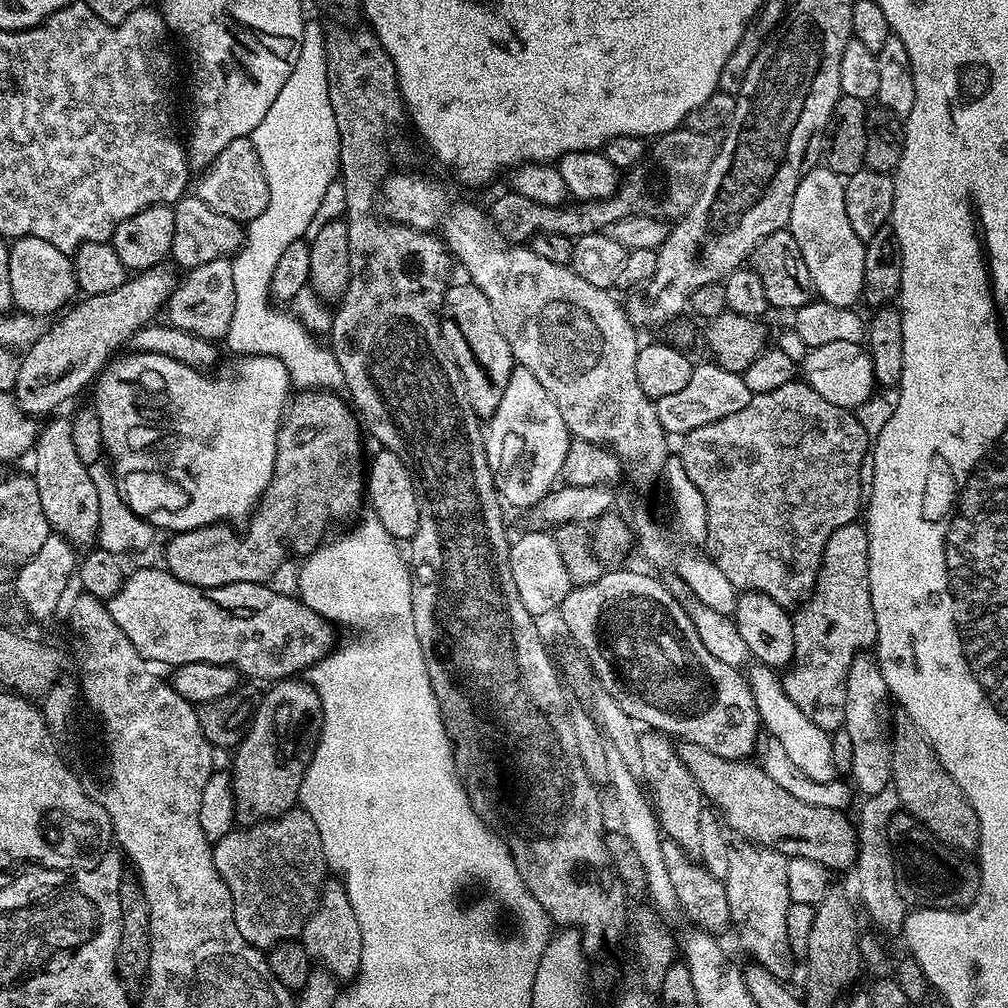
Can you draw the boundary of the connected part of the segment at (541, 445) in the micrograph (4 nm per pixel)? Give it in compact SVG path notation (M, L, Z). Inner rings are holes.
M513 367L510 382L506 382L506 394L502 394L502 402L498 402L498 410L487 421L484 432L484 453L501 501L505 505L513 504L516 508L529 507L528 509L539 504L540 499L547 496L561 479L560 471L562 462L566 462L569 443L570 433L566 422L562 422L562 414L558 414L558 406L554 406L550 394L546 394L542 387L542 382L538 382L538 378L530 374L530 370Z

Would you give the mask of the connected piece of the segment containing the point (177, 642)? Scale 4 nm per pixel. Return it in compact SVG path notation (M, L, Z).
M163 567L140 568L137 572L127 573L124 584L112 600L107 601L106 611L118 630L126 634L134 650L138 650L138 654L153 665L179 666L192 662L229 664L241 677L253 676L256 680L275 682L307 673L312 665L327 656L334 647L334 628L295 595L283 596L268 587L272 586L238 582L217 588L199 588L174 578Z

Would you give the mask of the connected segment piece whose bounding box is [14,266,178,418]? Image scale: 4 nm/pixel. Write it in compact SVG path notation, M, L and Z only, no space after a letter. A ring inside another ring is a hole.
M164 266L145 268L129 275L125 283L116 290L97 296L85 295L80 305L77 303L64 314L66 315L64 320L58 321L53 328L51 325L44 331L38 342L32 344L19 357L20 369L14 389L17 408L33 418L41 418L40 416L48 418L55 413L52 412L55 408L60 408L67 400L74 399L88 383L89 387L107 369L110 361L116 356L115 352L123 344L127 345L140 328L146 328L153 323L159 317L156 316L159 312L161 315L162 309L172 296L172 289L178 283L177 277L175 275L172 277L166 269Z

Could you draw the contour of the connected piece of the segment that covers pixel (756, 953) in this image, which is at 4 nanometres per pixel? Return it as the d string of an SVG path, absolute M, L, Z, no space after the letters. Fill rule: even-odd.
M737 839L730 850L730 863L723 881L729 902L731 927L736 927L740 944L753 956L759 967L765 968L775 980L788 982L792 967L798 964L790 950L790 938L786 934L786 910L789 906L786 886L786 866L789 857L753 844L751 840Z

